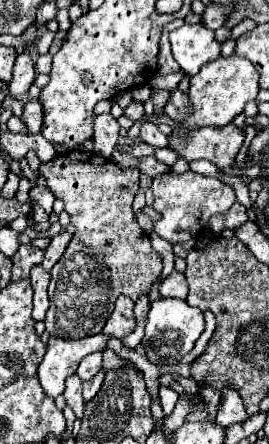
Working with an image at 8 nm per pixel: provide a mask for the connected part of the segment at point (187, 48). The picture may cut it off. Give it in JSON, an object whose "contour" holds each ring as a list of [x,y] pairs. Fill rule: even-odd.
{"contour":[[[182,25],[170,33],[170,43],[172,43],[172,53],[178,65],[186,75],[196,75],[200,67],[208,61],[214,61],[220,55],[220,43],[214,39],[214,31],[206,29],[204,25]]]}

